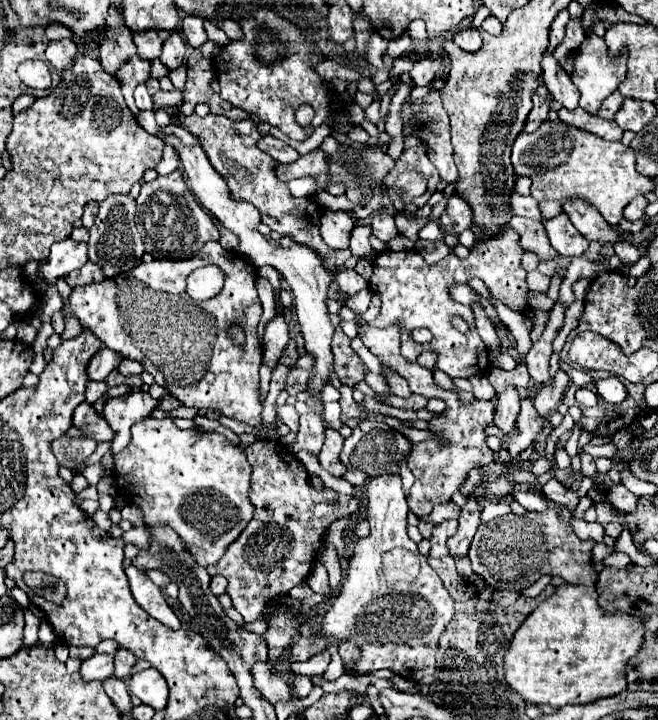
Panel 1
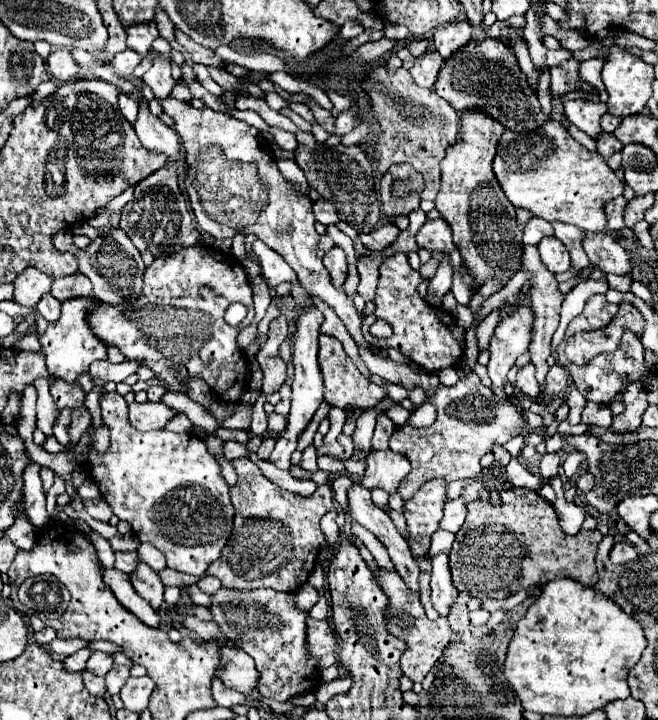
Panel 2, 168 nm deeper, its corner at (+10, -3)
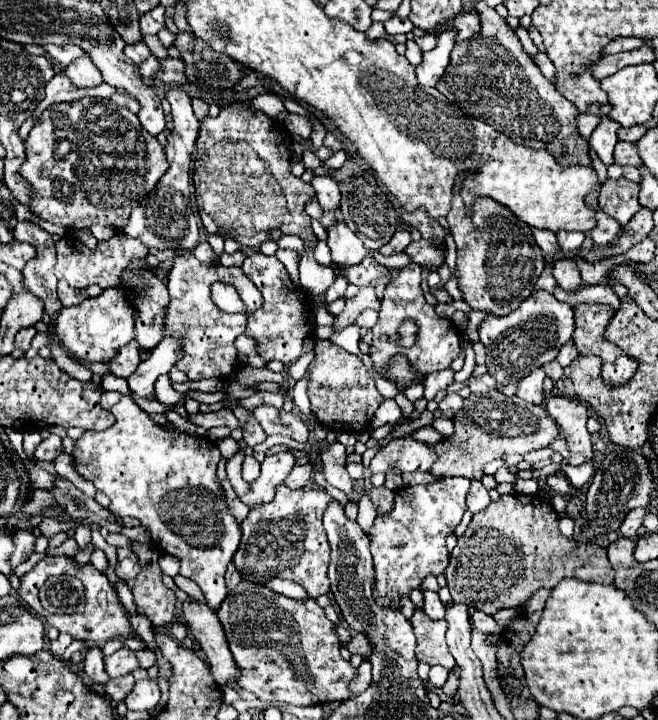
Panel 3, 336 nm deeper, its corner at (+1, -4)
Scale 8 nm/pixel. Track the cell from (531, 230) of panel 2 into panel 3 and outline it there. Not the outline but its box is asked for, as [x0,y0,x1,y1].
[556,230,584,250]

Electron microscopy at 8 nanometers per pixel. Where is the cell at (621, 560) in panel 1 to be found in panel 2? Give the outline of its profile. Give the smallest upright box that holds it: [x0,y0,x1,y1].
[611,543,637,563]

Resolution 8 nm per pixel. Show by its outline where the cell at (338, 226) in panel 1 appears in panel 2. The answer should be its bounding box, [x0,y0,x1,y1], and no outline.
[313,197,339,225]

